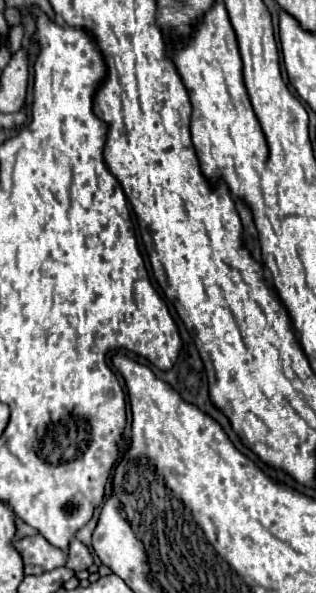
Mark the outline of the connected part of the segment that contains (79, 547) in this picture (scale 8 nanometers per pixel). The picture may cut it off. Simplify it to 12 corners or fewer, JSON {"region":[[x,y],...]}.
{"region":[[72,539],[66,567],[82,571],[92,555],[82,541]]}

